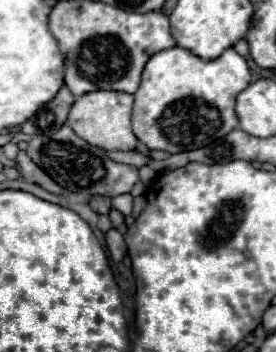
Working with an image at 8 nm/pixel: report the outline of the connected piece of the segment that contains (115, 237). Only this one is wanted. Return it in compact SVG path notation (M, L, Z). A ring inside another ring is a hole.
M111 228L107 234L107 248L109 248L109 254L111 254L111 260L113 262L121 262L123 256L127 254L127 244L125 244L125 238L121 232L117 232L115 228Z

